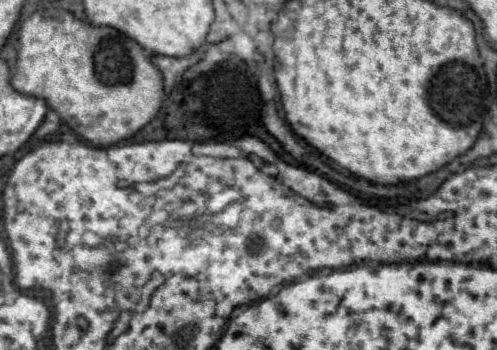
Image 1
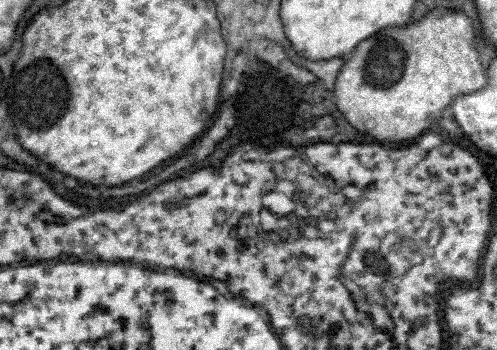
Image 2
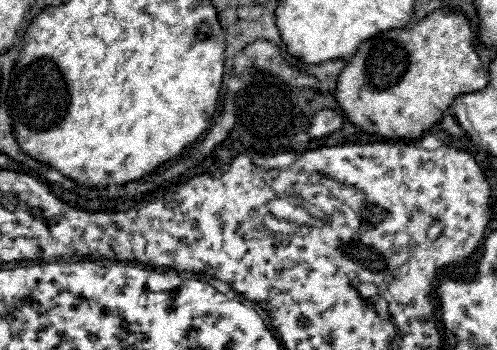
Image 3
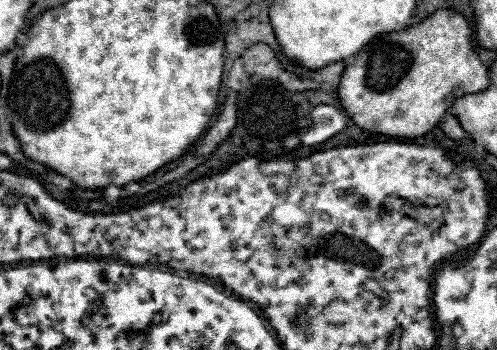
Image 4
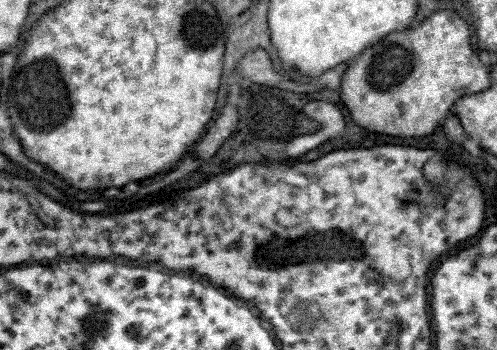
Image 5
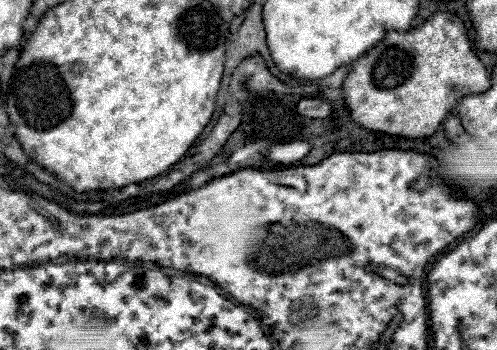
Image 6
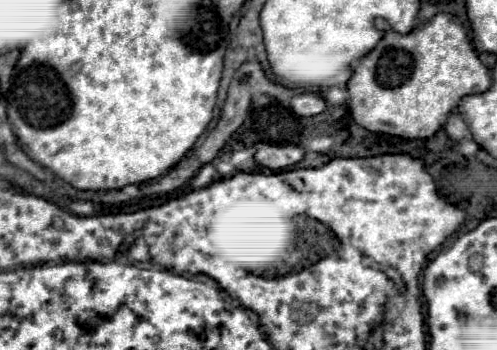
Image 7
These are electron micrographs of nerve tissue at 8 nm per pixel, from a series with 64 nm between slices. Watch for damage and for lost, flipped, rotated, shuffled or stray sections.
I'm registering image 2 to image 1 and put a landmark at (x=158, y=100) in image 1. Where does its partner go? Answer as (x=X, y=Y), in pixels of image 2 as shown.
(x=338, y=100)

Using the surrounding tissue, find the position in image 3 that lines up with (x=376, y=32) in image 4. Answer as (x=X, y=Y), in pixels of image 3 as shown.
(x=376, y=32)

